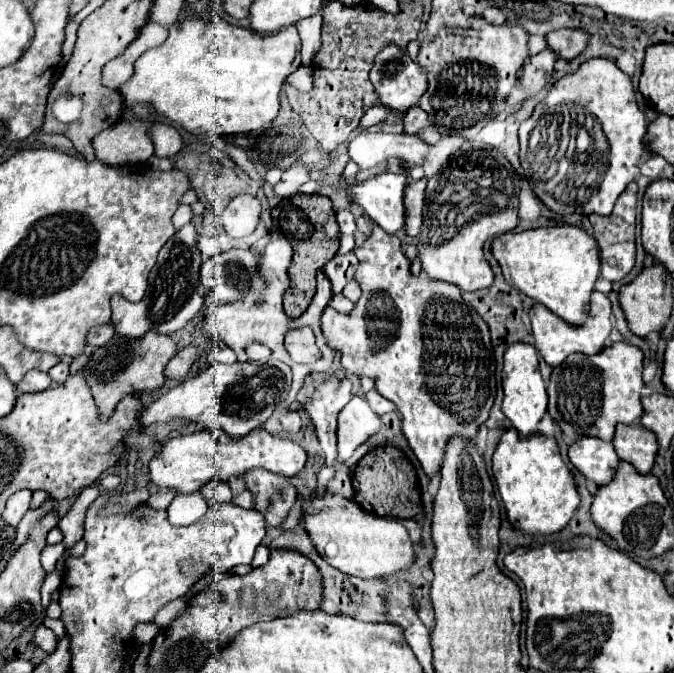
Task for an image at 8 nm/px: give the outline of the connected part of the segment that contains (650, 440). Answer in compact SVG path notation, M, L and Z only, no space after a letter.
M618 424L612 444L620 460L632 462L640 474L648 474L652 470L658 456L658 442L644 426Z

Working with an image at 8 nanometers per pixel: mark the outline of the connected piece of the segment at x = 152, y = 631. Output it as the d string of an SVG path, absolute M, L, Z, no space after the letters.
M154 622L140 624L140 626L136 626L136 642L138 644L150 644L158 636L158 632L160 632L160 626L156 626Z

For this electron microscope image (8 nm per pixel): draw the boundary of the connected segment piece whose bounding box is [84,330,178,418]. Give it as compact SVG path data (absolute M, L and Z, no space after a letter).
M154 330L146 332L138 340L114 334L114 338L110 342L96 348L94 354L90 356L88 370L84 368L84 374L86 374L92 394L96 398L96 404L100 408L100 414L106 418L124 394L162 388L162 384L166 382L164 368L170 362L170 358L176 354L176 350L178 350L178 346L170 336L158 334Z

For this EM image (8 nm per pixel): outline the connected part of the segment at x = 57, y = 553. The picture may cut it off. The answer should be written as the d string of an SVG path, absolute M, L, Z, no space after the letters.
M58 542L58 544L54 544L54 546L48 546L48 548L44 548L42 550L42 554L40 554L40 560L42 560L42 568L46 570L46 572L52 572L54 568L56 568L56 562L64 556L64 544L62 542Z

